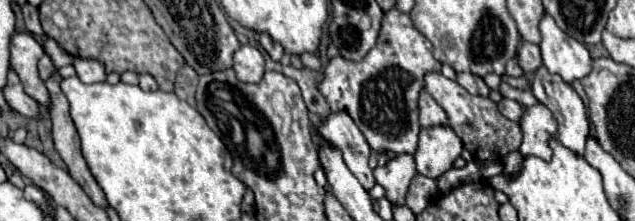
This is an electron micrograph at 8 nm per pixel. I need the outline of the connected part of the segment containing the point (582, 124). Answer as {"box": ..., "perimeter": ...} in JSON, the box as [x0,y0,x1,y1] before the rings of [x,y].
{"box":[531,66,589,156],"perimeter":[[[541,66],[541,68],[535,72],[531,91],[541,104],[544,104],[551,110],[551,114],[553,114],[555,120],[559,122],[557,140],[559,140],[565,148],[569,148],[573,154],[583,156],[583,154],[585,154],[585,142],[587,142],[587,136],[589,136],[589,120],[587,120],[587,114],[585,114],[585,106],[583,106],[581,98],[577,96],[577,92],[573,90],[573,86],[565,84],[565,82],[561,80],[561,76],[555,76],[555,74],[547,72],[545,66]]]}

